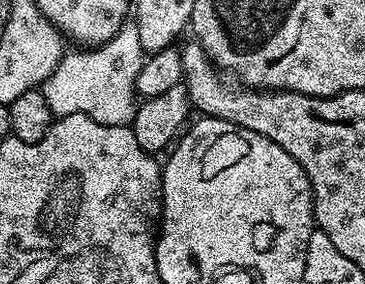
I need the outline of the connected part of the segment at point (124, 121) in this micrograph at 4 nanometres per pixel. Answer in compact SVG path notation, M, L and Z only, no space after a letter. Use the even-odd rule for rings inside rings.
M126 22L118 30L116 37L108 41L107 44L99 45L95 50L76 51L80 52L65 51L59 66L50 74L50 78L44 80L42 85L44 97L50 106L53 117L86 114L86 118L94 118L94 122L102 122L106 126L129 127L132 119L136 116L138 107L136 83L146 59L142 40L138 38L138 26L134 22Z

